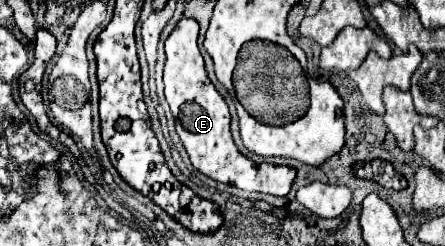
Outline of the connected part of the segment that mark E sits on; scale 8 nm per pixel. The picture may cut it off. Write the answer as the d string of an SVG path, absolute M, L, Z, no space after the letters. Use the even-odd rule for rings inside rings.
M182 19L166 39L166 65L164 65L166 101L172 109L174 119L178 121L176 133L184 143L190 163L200 173L212 177L214 181L230 183L244 191L258 191L284 197L290 191L290 185L296 177L296 169L286 165L268 165L268 163L258 165L236 149L230 135L228 105L206 75L204 59L200 55L196 39L198 39L198 23L194 19Z

